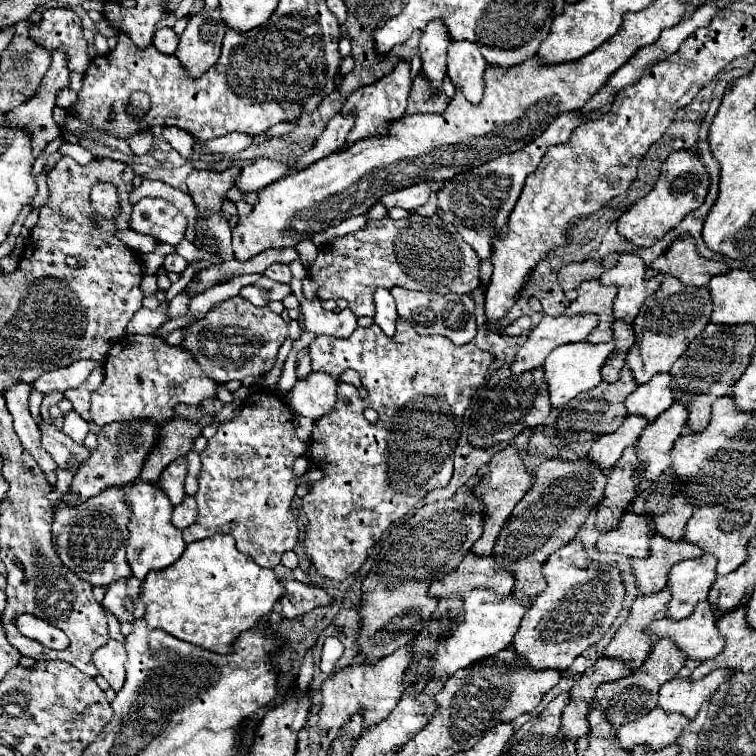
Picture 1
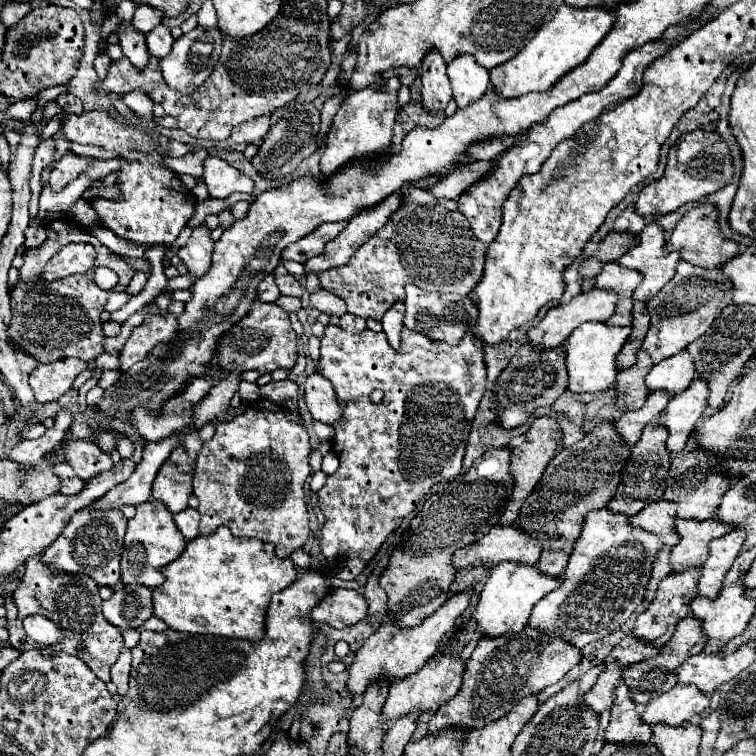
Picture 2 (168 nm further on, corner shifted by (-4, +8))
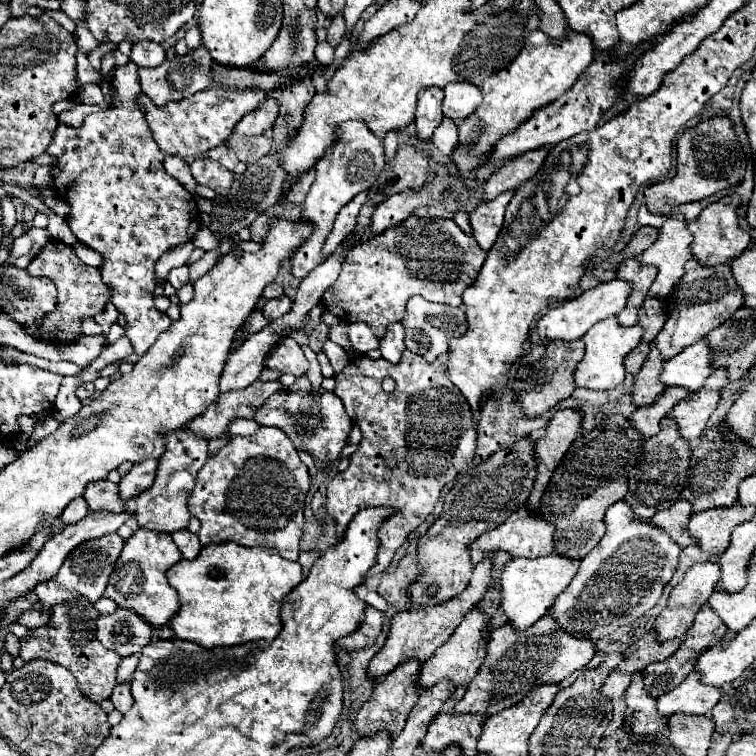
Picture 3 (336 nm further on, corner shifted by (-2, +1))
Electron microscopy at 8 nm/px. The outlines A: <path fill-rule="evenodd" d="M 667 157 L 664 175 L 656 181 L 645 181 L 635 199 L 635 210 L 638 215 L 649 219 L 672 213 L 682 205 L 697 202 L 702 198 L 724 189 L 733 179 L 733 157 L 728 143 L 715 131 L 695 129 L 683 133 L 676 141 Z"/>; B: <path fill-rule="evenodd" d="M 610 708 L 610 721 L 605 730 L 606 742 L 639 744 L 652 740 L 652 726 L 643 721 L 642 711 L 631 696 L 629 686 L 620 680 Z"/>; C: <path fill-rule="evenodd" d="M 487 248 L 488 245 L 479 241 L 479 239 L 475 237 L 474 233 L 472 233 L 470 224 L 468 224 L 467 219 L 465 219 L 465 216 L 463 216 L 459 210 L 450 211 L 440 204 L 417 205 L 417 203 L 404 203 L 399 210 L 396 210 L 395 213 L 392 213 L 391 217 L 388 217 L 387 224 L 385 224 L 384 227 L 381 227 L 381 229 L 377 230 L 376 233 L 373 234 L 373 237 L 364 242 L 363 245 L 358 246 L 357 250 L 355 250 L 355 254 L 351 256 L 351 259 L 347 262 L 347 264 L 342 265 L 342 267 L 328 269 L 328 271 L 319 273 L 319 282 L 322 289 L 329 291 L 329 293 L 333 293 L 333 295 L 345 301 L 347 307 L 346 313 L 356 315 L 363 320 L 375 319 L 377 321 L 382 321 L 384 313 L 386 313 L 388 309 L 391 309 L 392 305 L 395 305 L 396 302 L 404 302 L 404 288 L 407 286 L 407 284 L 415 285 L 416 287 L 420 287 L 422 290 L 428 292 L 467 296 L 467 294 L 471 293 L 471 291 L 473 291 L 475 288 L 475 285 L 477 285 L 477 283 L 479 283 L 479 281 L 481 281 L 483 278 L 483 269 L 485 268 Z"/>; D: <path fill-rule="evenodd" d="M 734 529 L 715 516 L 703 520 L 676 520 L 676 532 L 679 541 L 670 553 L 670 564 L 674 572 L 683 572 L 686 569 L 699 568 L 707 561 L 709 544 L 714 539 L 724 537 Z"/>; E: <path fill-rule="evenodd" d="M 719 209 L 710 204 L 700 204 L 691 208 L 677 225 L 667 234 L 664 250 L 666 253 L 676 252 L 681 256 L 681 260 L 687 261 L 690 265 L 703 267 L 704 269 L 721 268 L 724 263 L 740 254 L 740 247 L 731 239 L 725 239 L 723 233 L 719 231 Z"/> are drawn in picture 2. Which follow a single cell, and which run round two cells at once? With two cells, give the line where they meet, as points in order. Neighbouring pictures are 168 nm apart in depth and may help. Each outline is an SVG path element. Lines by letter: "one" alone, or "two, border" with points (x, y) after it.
A: one
B: one
C: one
D: one
E: one

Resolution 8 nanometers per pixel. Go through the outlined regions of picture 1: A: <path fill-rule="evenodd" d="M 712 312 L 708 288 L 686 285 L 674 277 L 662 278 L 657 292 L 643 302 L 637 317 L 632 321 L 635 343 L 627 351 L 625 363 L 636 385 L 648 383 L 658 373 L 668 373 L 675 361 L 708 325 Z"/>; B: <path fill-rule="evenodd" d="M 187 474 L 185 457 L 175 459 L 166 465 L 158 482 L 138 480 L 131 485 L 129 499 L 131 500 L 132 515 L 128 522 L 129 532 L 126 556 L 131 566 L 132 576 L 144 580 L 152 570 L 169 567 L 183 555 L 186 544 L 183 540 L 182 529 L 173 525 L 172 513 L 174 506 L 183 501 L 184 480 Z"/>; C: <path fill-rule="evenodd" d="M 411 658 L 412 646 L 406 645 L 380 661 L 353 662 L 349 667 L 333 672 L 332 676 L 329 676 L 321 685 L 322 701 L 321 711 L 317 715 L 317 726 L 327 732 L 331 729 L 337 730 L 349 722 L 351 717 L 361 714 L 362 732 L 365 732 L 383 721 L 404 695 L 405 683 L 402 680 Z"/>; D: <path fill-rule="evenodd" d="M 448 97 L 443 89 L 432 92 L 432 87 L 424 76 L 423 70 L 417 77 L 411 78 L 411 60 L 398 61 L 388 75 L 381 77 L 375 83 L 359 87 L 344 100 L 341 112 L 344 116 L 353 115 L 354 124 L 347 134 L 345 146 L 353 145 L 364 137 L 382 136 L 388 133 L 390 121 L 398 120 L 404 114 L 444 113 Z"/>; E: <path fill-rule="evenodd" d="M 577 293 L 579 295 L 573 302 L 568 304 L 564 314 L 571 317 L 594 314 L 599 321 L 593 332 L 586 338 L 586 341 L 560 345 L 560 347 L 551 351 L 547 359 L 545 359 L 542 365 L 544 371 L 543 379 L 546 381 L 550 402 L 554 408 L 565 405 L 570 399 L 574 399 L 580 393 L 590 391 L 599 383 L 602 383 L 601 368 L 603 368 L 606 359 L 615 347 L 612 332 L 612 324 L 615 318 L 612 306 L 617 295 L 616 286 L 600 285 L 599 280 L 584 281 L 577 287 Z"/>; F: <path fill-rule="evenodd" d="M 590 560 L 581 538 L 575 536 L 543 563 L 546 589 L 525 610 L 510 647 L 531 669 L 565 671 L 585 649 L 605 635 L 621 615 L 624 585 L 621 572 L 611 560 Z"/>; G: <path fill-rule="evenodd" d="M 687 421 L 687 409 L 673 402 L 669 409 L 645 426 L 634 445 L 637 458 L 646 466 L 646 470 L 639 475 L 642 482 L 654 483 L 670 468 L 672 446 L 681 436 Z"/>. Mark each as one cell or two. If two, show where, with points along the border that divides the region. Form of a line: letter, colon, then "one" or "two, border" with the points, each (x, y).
A: one
B: two, border (158, 482), (157, 484), (173, 506)
C: one
D: two, border (412, 78), (408, 96), (405, 113)
E: two, border (586, 340), (593, 343), (613, 342)
F: one
G: one

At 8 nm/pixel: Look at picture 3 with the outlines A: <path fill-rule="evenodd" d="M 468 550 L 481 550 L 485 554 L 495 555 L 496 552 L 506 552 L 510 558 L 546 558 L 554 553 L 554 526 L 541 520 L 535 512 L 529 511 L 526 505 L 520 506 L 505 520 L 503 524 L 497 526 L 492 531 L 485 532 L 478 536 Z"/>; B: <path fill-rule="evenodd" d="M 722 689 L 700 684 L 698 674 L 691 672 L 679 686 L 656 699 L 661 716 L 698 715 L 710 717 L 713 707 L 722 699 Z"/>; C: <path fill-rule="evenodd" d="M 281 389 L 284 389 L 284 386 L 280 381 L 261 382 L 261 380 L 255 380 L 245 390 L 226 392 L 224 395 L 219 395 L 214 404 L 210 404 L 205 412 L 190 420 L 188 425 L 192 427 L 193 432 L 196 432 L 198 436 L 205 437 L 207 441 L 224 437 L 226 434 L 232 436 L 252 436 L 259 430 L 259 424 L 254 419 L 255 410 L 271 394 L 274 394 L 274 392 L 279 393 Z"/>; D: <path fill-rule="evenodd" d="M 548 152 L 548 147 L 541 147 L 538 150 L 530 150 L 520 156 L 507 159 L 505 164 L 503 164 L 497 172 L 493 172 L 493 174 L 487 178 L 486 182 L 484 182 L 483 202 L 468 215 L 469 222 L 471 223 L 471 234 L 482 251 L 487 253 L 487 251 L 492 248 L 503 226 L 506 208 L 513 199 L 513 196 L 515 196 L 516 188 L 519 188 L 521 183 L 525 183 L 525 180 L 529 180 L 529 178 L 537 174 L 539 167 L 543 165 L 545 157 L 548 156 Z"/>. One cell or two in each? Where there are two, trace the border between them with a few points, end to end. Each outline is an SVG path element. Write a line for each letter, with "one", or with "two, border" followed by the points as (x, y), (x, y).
A: one
B: one
C: two, border (253, 418), (234, 417), (226, 427), (228, 433)
D: two, border (515, 190), (509, 188), (495, 197), (483, 201)

